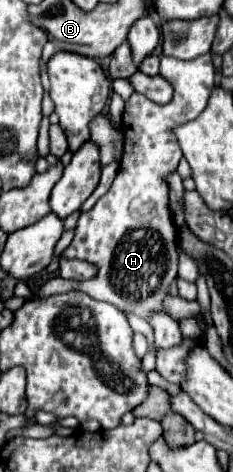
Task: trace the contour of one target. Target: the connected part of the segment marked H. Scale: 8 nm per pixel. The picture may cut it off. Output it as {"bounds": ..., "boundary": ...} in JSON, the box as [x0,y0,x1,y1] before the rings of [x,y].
{"bounds":[38,53,214,349],"boundary":[[[208,53],[192,61],[162,57],[160,75],[172,85],[172,99],[166,105],[158,105],[144,95],[130,95],[122,115],[124,153],[118,175],[114,177],[108,193],[102,195],[88,213],[80,215],[74,239],[62,253],[66,259],[84,259],[94,263],[98,267],[98,277],[90,281],[50,278],[38,291],[38,297],[80,289],[98,301],[116,305],[122,313],[136,313],[142,319],[148,319],[156,333],[156,347],[168,349],[180,345],[184,337],[178,323],[166,313],[150,315],[150,309],[160,309],[162,299],[168,295],[168,289],[178,275],[176,227],[168,209],[168,183],[164,177],[174,173],[182,159],[180,145],[176,143],[172,129],[204,111],[210,91],[214,89],[214,73]]]}

